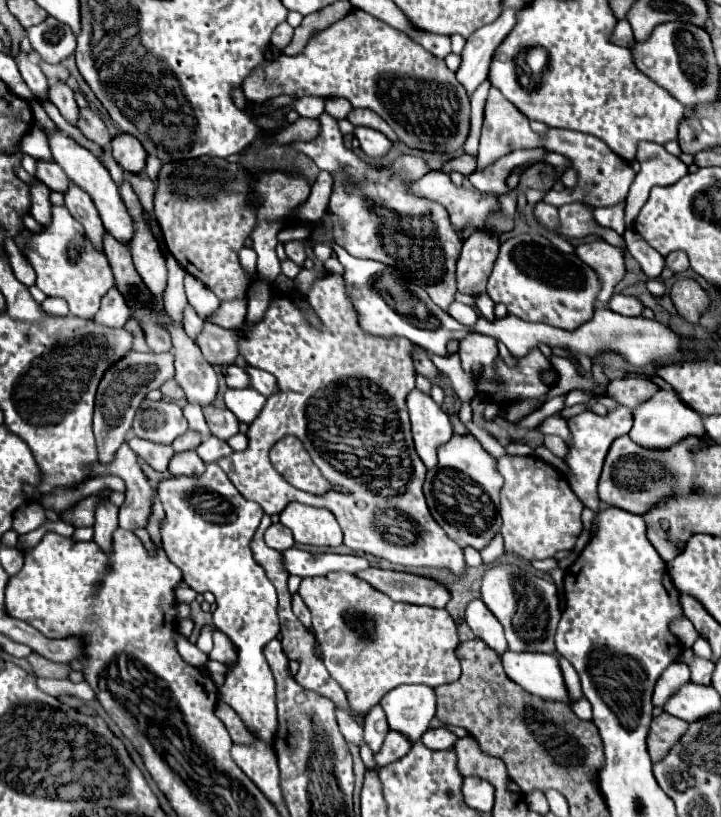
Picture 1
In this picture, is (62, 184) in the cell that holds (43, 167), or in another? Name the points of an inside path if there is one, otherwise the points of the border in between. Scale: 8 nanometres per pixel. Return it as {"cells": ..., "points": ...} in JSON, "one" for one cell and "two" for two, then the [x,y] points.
{"cells":"one","points":[[46,176]]}

